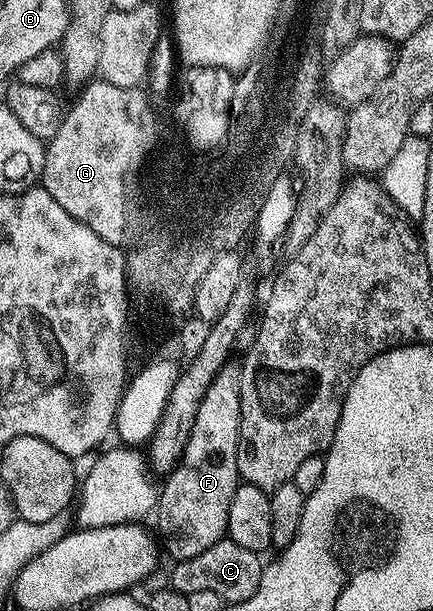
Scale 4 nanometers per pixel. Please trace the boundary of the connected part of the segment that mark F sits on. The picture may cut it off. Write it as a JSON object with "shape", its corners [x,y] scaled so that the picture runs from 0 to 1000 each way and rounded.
{"shape":[[[547,589],[524,591],[522,599],[490,620],[490,633],[471,640],[471,653],[462,653],[462,673],[453,673],[453,692],[443,692],[443,705],[434,725],[420,740],[409,763],[370,794],[363,809],[360,845],[365,866],[374,871],[372,890],[402,910],[404,920],[443,915],[462,908],[462,902],[480,902],[490,889],[515,884],[524,877],[527,830],[536,830],[536,810],[550,802],[550,707],[554,705],[554,614],[557,596]]]}

